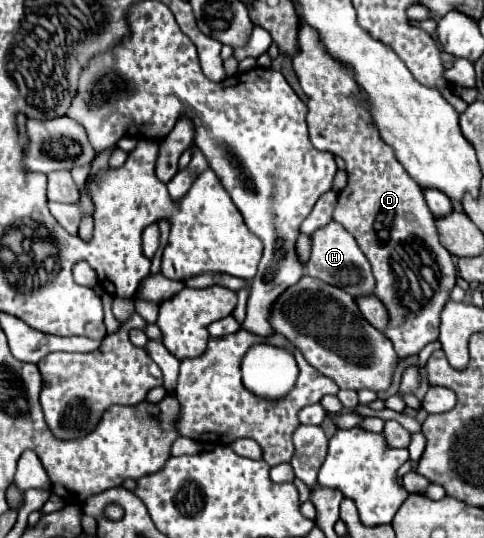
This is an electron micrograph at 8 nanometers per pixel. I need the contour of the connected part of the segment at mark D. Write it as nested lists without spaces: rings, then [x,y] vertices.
[[[301,22],[297,36],[299,52],[295,52],[293,56],[293,70],[301,82],[303,92],[309,98],[307,122],[309,122],[311,142],[315,148],[329,150],[347,162],[349,178],[347,186],[339,192],[339,202],[333,220],[343,224],[345,230],[353,234],[359,248],[369,258],[377,280],[375,296],[389,310],[389,326],[385,330],[385,336],[393,342],[397,356],[403,360],[407,356],[417,354],[425,344],[437,340],[439,314],[443,312],[443,306],[447,304],[449,294],[457,284],[457,266],[453,262],[453,256],[439,242],[435,216],[425,202],[421,186],[407,174],[407,170],[403,170],[403,166],[399,166],[395,152],[391,150],[391,146],[383,142],[381,134],[375,130],[375,122],[371,122],[371,102],[367,94],[363,94],[361,86],[355,84],[355,72],[351,70],[351,66],[333,60],[325,52],[325,46],[321,44],[323,42],[319,40],[317,30]]]

